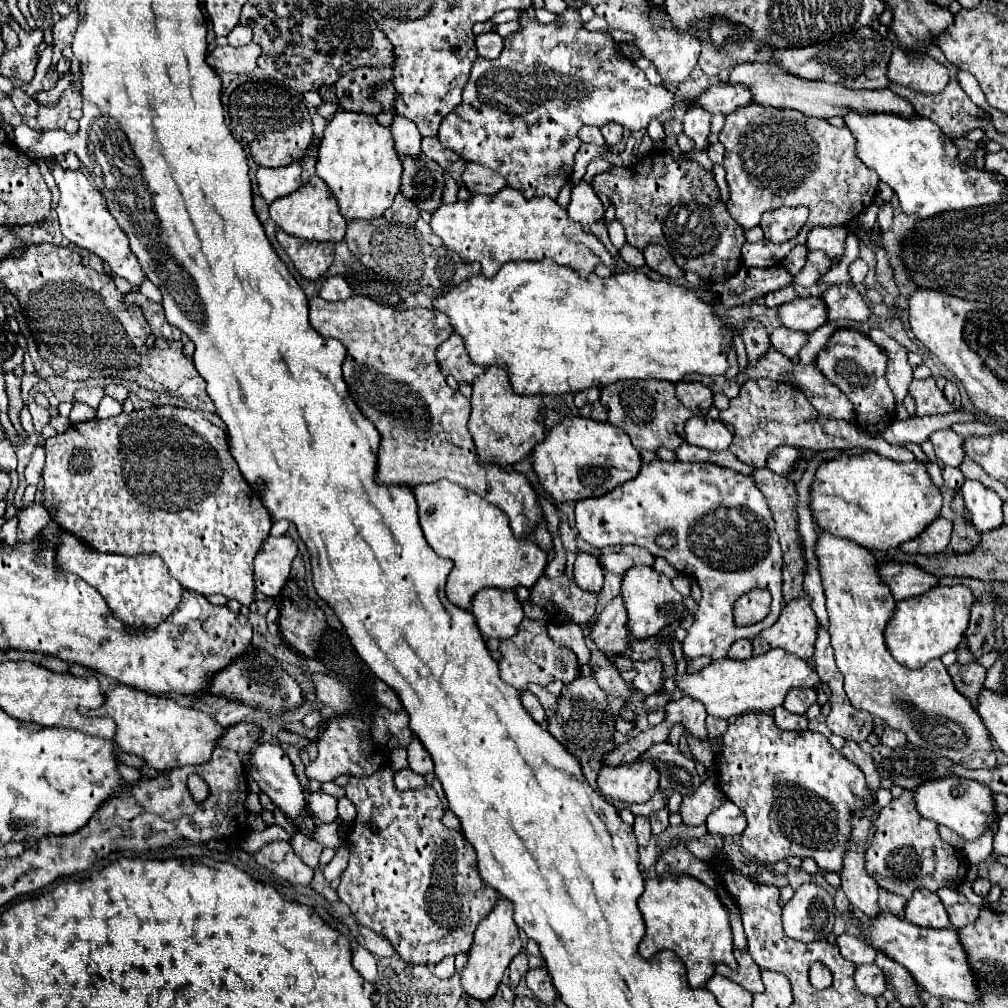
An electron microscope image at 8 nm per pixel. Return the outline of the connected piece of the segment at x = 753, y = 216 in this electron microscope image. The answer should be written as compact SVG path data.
M747 105L731 113L725 121L719 141L725 147L725 171L729 183L727 211L743 227L753 229L765 211L781 205L805 205L809 207L809 218L801 229L801 239L791 239L783 245L771 241L757 241L743 245L743 265L747 267L775 267L795 245L807 245L807 233L813 227L839 227L857 219L875 201L879 189L879 177L855 155L855 137L849 127L833 127L825 119L807 117L793 109L775 109L763 105Z

